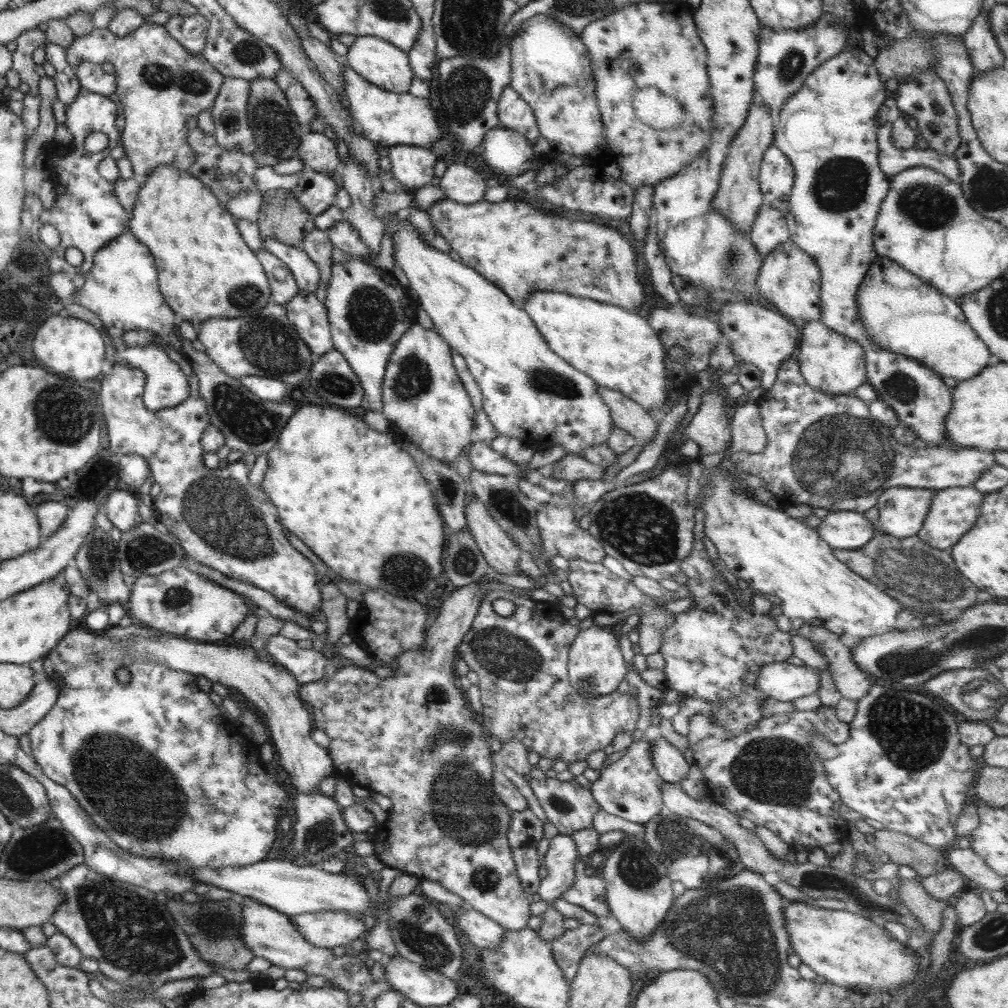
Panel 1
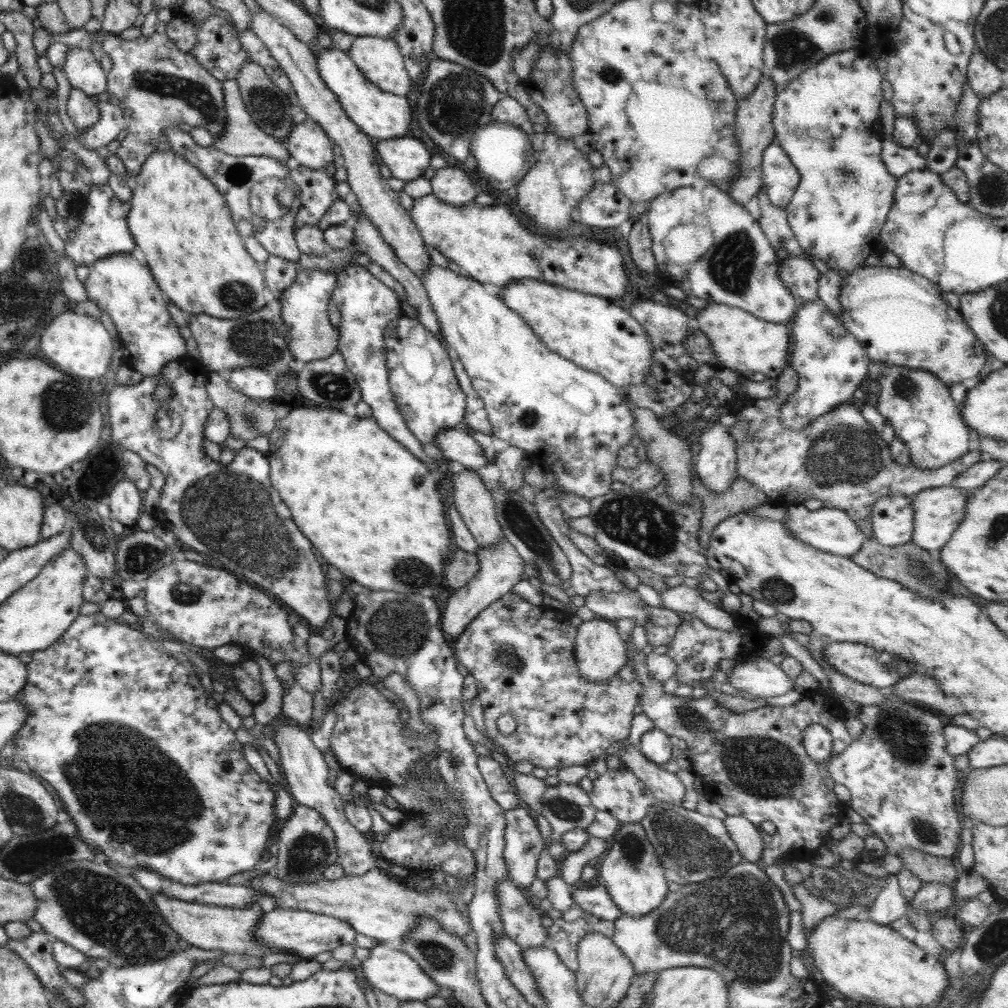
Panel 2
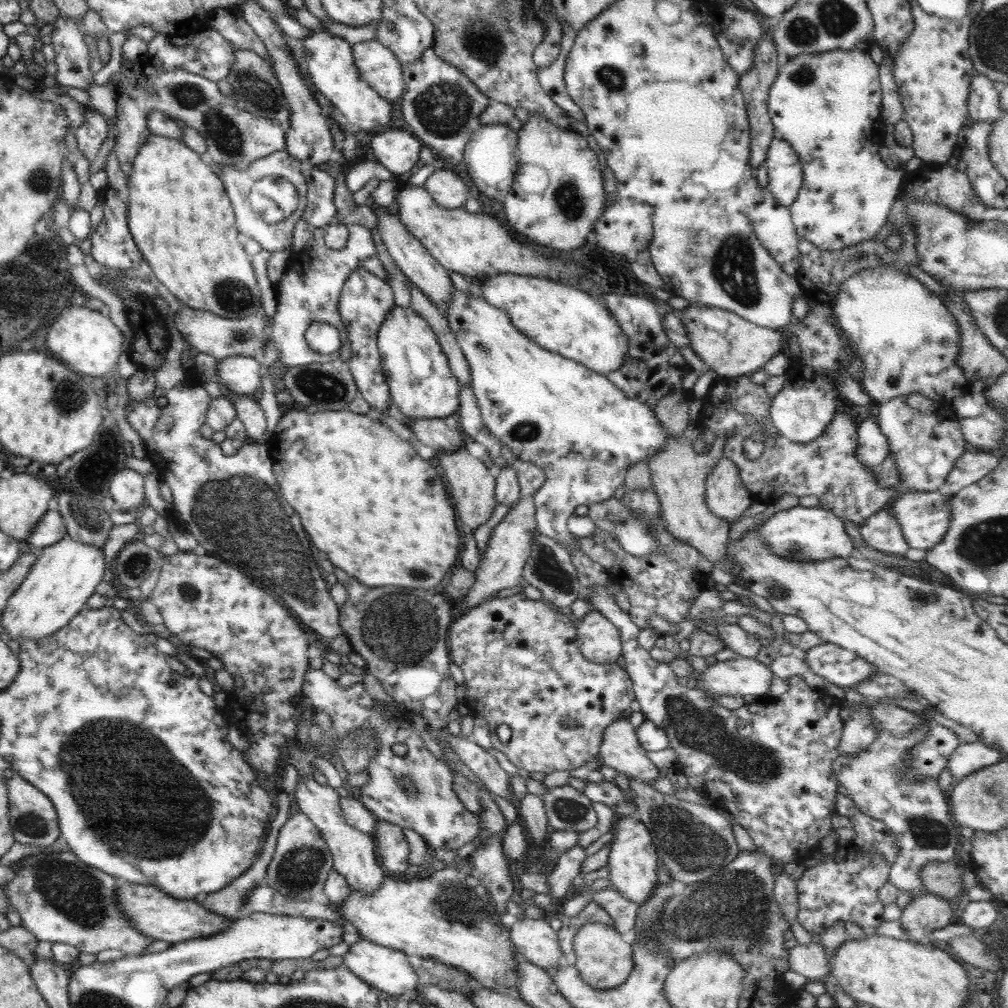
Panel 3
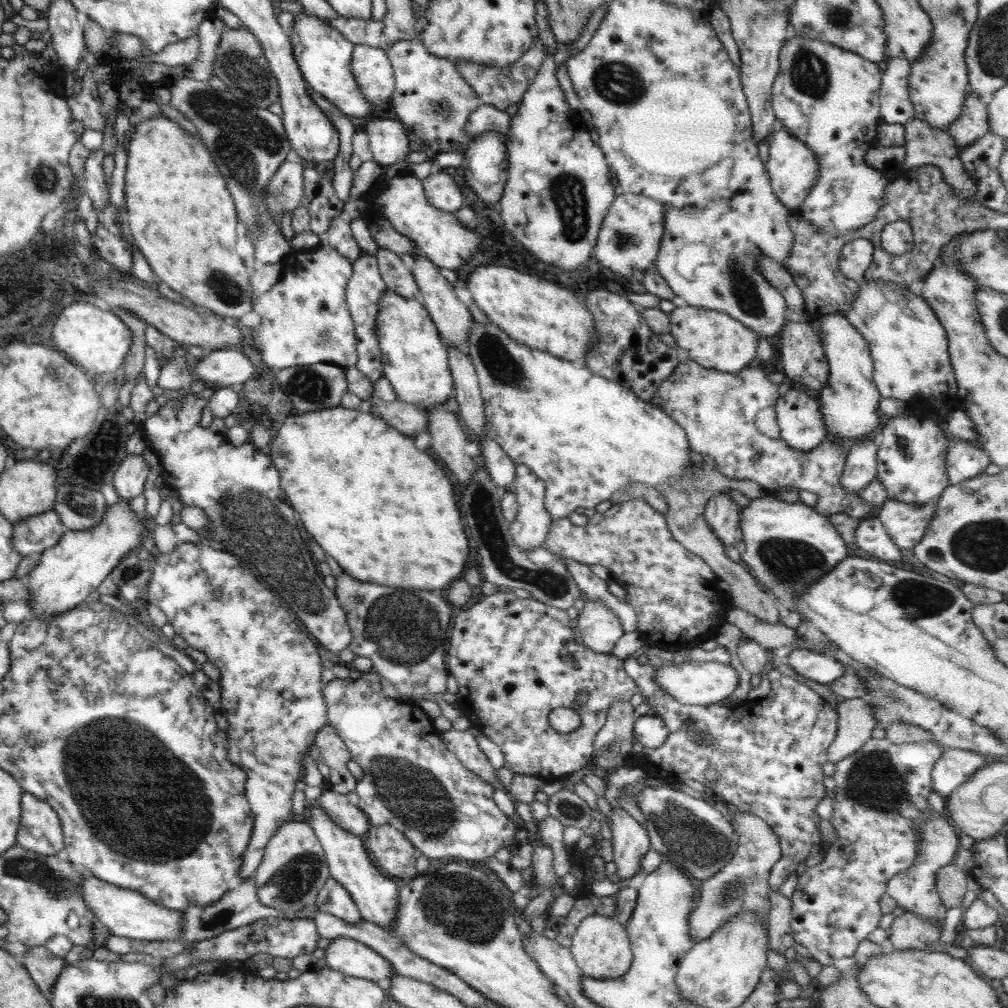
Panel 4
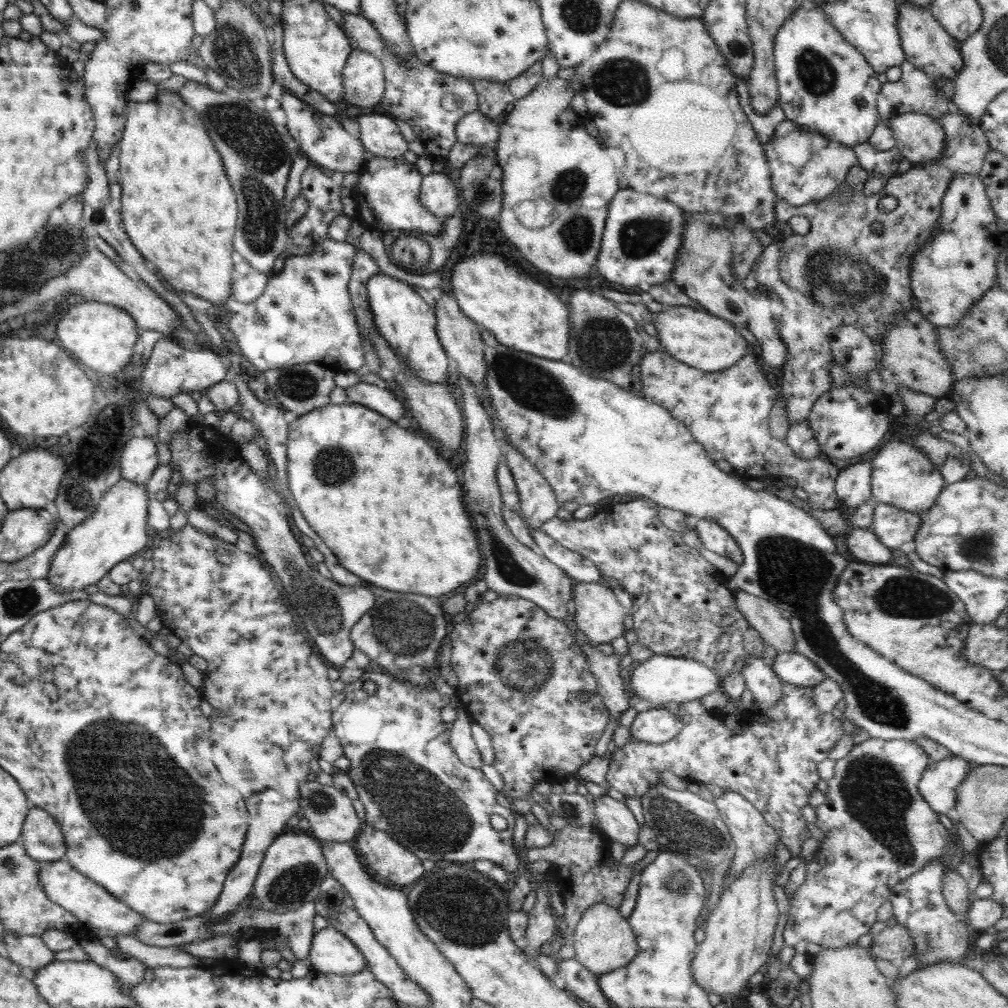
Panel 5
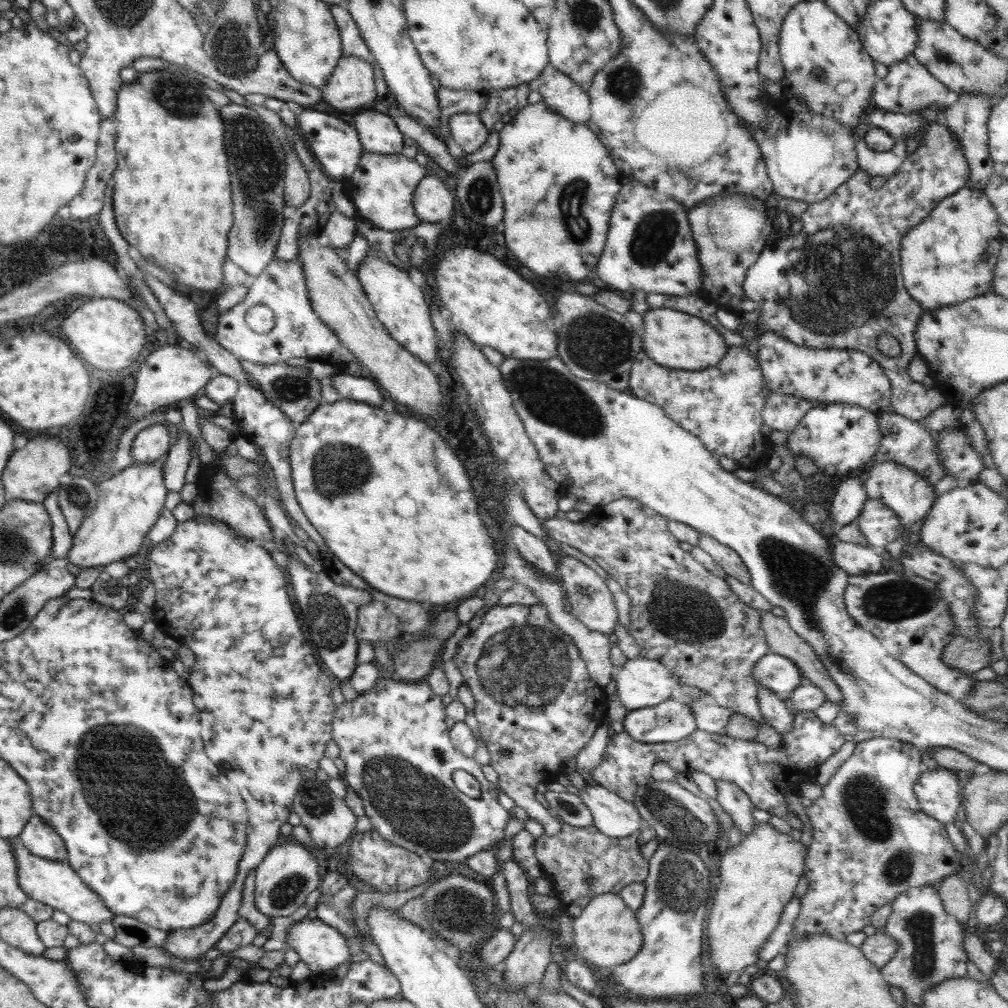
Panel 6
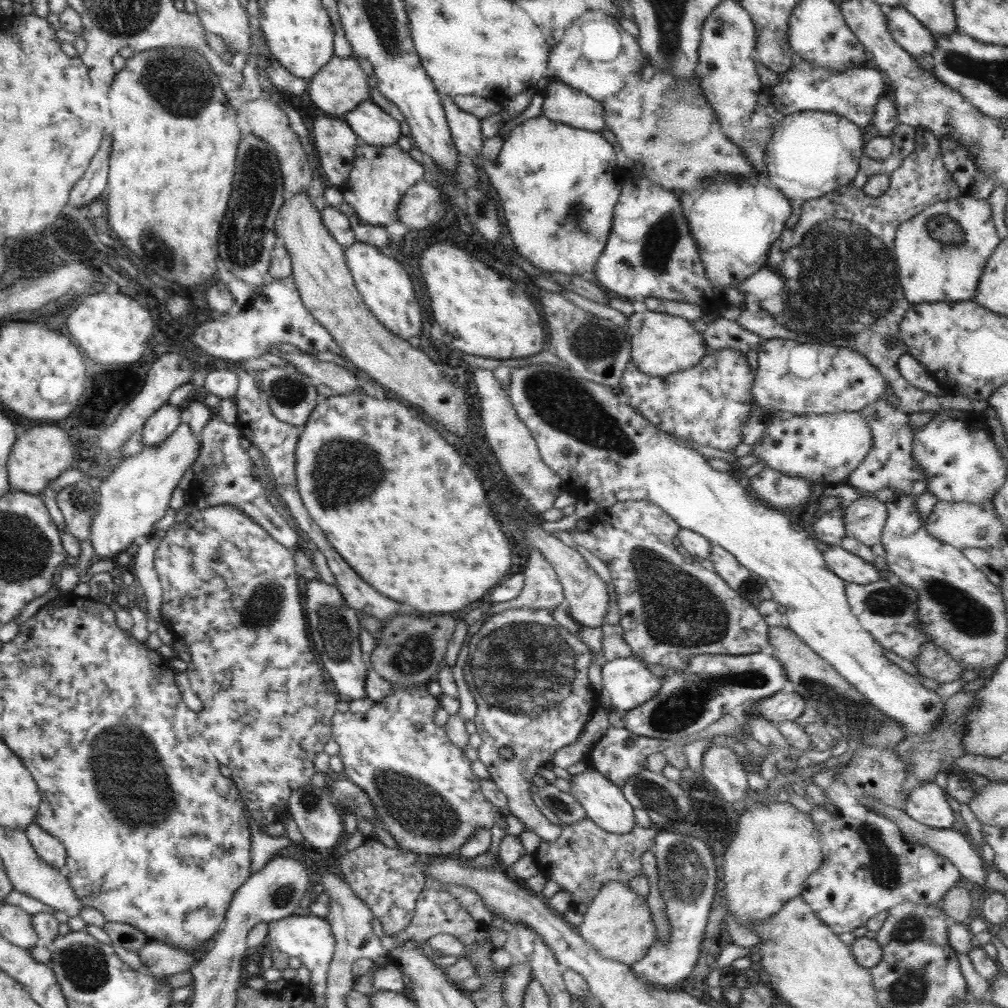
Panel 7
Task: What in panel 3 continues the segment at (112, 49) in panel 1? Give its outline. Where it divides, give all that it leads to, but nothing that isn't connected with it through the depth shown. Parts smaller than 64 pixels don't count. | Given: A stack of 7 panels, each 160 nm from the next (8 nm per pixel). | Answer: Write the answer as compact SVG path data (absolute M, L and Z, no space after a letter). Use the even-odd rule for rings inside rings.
M122 57L119 72L122 72L122 77L120 77L118 85L114 84L116 73L108 83L112 83L117 92L117 113L115 114L116 122L114 122L114 132L116 132L114 142L116 146L114 146L113 152L116 153L120 169L126 176L130 176L130 172L132 172L133 161L136 159L137 152L148 140L148 135L152 135L147 125L147 116L151 110L159 110L174 120L183 120L184 124L192 126L198 134L202 135L208 147L206 153L202 154L203 162L206 162L211 169L228 165L236 167L238 171L246 171L250 167L250 163L286 148L285 134L277 120L253 115L242 110L232 97L220 92L216 82L208 80L204 76L178 68L176 70L160 70L144 57L133 61L128 61L128 59Z

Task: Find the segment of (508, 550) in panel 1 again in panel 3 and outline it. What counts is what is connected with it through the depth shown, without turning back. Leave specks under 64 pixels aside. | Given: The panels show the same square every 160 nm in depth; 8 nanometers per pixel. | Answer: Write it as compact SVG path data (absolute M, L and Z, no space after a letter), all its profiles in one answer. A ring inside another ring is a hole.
M462 445L455 453L439 453L434 462L441 471L441 475L445 475L448 484L450 484L454 506L456 506L456 512L458 512L464 527L474 531L481 524L486 523L492 516L497 502L495 499L495 478L490 474L484 461L472 457L468 453L468 449Z

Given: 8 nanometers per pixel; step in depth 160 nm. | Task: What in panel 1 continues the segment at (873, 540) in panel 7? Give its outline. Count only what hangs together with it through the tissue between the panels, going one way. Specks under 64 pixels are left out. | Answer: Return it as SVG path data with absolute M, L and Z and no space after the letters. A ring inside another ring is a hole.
M973 485L936 491L932 497L930 510L925 516L924 524L916 534L917 537L932 548L948 550L972 528L976 519L979 518L980 505L984 497L985 493L976 490Z

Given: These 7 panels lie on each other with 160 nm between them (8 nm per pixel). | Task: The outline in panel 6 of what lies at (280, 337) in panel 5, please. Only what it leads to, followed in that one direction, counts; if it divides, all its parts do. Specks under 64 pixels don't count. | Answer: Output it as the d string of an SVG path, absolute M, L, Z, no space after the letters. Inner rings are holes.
M297 259L271 260L269 266L254 280L254 284L249 286L244 300L220 316L216 334L212 337L233 355L259 365L286 363L289 358L323 360L328 364L357 362L352 351L340 342L332 329L314 312L307 293L304 267ZM256 304L264 304L273 310L275 325L268 333L252 331L244 319L246 311Z

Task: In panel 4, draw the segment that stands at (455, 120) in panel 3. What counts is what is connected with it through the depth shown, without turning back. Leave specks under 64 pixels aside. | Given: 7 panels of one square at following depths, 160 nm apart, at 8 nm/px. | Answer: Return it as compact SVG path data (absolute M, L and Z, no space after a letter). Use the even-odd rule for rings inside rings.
M417 39L399 40L385 51L395 78L395 89L389 99L399 121L422 140L430 155L442 152L464 154L472 140L465 128L468 117L483 102L456 70L455 63L430 54Z

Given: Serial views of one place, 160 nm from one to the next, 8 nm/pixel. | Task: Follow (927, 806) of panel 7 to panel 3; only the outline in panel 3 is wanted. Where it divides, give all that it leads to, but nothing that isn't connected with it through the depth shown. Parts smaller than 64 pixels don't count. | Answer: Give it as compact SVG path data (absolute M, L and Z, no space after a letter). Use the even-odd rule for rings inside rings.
M979 741L960 743L950 756L947 767L955 780L962 780L982 768L991 766L1002 760L1002 752L996 748L985 746Z

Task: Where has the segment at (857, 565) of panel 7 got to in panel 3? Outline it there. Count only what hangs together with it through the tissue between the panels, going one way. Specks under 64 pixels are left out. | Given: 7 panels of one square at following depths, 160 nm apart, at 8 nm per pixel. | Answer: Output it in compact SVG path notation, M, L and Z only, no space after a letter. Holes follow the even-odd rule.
M891 505L875 512L860 526L861 537L874 549L903 557L909 546Z

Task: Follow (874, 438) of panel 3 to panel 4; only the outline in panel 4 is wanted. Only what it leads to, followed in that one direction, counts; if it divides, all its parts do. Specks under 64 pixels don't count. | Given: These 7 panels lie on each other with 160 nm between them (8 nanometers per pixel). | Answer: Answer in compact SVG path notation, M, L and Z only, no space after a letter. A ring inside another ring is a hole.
M871 435L858 440L847 451L844 470L839 481L848 492L859 493L876 478L879 463L877 450L878 447Z

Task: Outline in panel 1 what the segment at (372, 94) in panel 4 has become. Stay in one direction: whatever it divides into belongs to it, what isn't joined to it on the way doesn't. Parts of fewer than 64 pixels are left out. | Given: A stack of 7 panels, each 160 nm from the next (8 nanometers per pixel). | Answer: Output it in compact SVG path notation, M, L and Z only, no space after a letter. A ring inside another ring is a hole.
M356 37L349 46L344 59L365 81L382 90L393 93L406 93L412 82L413 72L409 63L409 56L391 42L378 37Z

